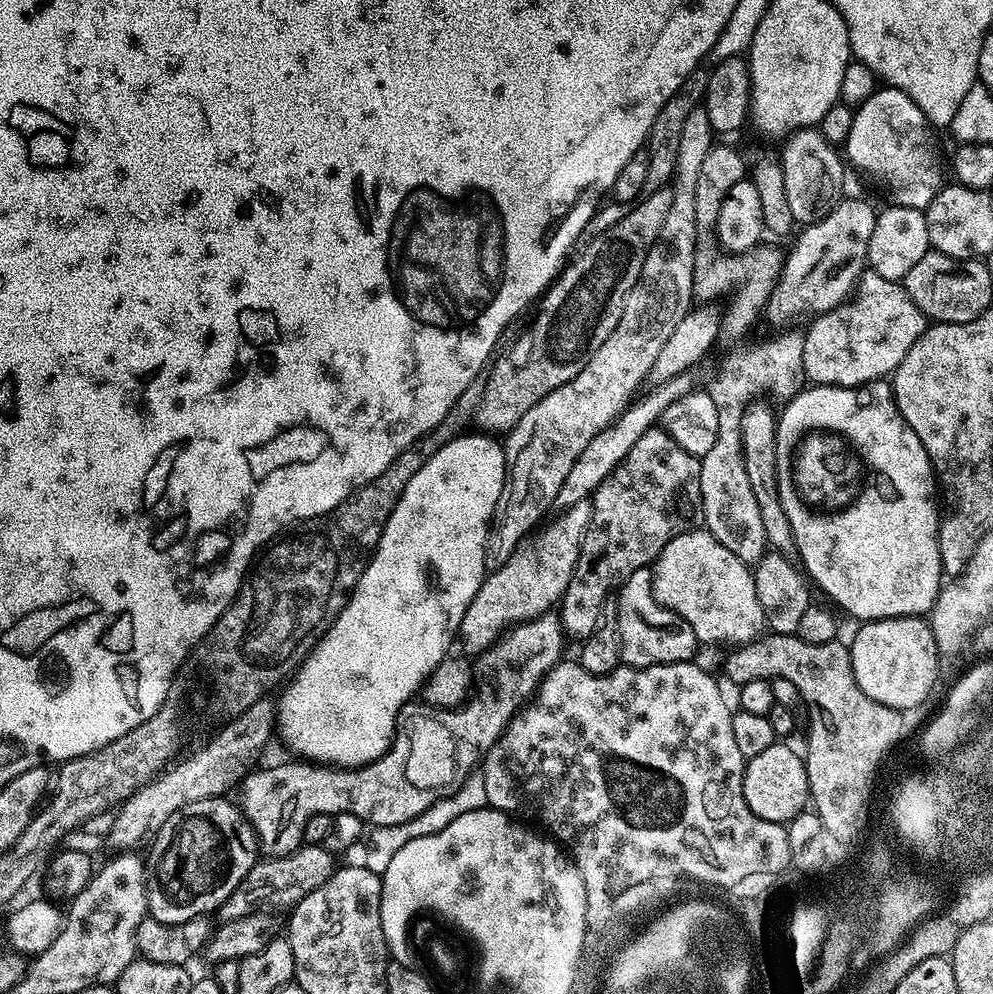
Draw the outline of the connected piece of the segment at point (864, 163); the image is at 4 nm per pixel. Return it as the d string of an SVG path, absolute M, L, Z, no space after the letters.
M884 86L855 109L844 154L849 165L882 186L893 203L924 210L944 184L933 135L932 125L909 95Z

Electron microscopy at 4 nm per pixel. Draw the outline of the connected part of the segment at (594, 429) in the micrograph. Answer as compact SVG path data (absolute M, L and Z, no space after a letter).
M703 106L695 108L686 118L685 128L682 129L681 144L678 145L678 162L676 163L676 174L674 177L674 203L666 216L666 222L662 224L660 238L653 244L646 254L646 262L642 266L640 281L630 290L626 298L626 306L622 310L622 318L618 318L618 326L602 346L586 362L586 366L566 386L558 386L558 390L550 390L542 402L530 406L526 414L516 423L510 433L510 439L516 444L524 444L517 454L516 460L511 461L508 475L504 481L504 489L498 498L498 506L492 515L492 525L488 528L488 541L484 544L484 566L485 569L500 568L508 559L525 543L524 535L539 522L543 516L549 515L549 508L562 482L566 479L575 459L582 450L586 449L594 434L606 430L616 421L616 417L632 403L634 397L645 387L646 381L651 377L654 360L658 358L658 352L662 346L666 346L670 334L678 327L678 322L693 307L694 293L692 290L692 279L698 267L696 260L696 211L694 210L694 185L698 183L698 169L706 154L712 149L714 133L710 126L710 118Z

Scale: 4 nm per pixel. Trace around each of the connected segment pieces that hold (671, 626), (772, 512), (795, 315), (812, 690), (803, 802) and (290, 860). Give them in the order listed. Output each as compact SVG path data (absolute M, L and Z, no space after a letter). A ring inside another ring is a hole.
M651 567L634 570L634 574L630 574L630 578L626 578L626 582L618 590L614 603L620 658L627 667L683 664L695 657L692 655L698 649L698 638L681 616L674 614L669 608L663 608L654 598Z
M756 398L744 407L740 418L740 450L742 462L746 470L746 478L750 480L750 490L754 490L754 498L758 502L758 510L762 514L762 526L766 530L769 545L781 554L793 551L792 531L786 514L780 505L780 489L778 487L778 461L776 459L776 421L777 413L764 398Z
M841 199L836 209L826 214L826 218L807 225L788 256L786 252L768 303L762 309L770 323L807 321L845 303L853 295L868 263L870 234L874 234L877 209L871 208L864 200L848 199Z
M764 634L750 644L737 647L724 660L723 671L735 684L745 684L748 680L773 678L790 682L793 693L801 701L816 700L820 708L836 704L836 696L844 696L848 704L864 704L865 692L858 686L852 669L852 653L847 643L840 644L839 639L815 644L806 642L801 636L782 636ZM832 676L832 680L828 680Z
M777 742L770 745L762 754L747 761L744 765L744 785L742 794L746 806L753 815L775 824L787 825L799 812L809 807L809 790L805 763L801 753L787 748L787 743Z
M301 846L295 848L289 856L257 859L255 866L246 874L246 878L226 898L226 902L218 910L221 921L241 920L243 916L253 915L256 907L263 902L268 908L276 908L281 904L285 910L296 907L306 894L310 894L322 882L331 878L338 867L337 857L323 846Z

